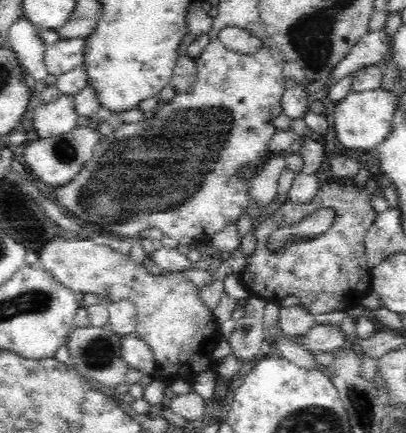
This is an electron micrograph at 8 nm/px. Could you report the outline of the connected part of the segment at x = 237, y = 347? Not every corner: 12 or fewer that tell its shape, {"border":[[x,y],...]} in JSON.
{"border":[[249,294],[245,315],[227,338],[233,355],[244,363],[241,379],[265,337],[268,301]]}

